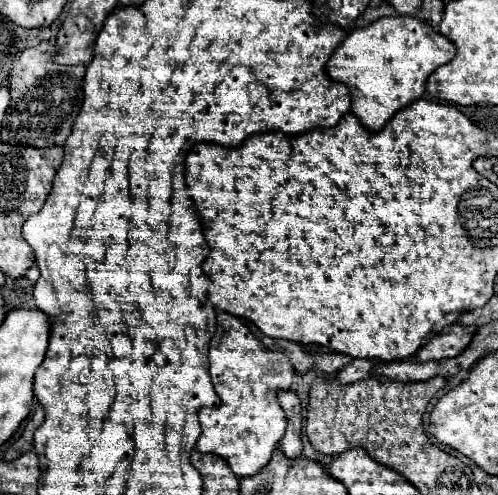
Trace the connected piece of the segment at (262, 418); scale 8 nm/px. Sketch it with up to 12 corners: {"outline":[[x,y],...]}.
{"outline":[[219,312],[197,450],[239,478],[269,464],[297,370]]}

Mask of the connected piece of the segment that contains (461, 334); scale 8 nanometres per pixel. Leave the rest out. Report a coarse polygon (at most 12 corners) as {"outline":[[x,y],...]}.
{"outline":[[447,326],[417,352],[417,360],[459,356],[477,326]]}

